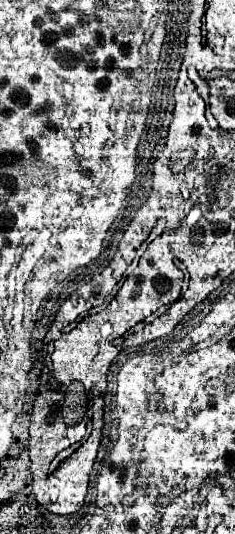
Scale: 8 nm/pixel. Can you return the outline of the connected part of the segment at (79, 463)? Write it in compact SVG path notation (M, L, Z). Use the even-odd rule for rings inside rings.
M94 429L92 435L86 439L86 443L82 443L76 449L76 453L70 459L66 459L66 463L62 463L54 473L34 477L32 493L42 507L46 507L50 513L56 513L56 515L72 515L72 513L80 511L80 507L84 505L84 497L86 497L86 489L88 489L88 477L90 477L88 461L90 461L90 457L96 459L100 439L102 439L102 431Z

